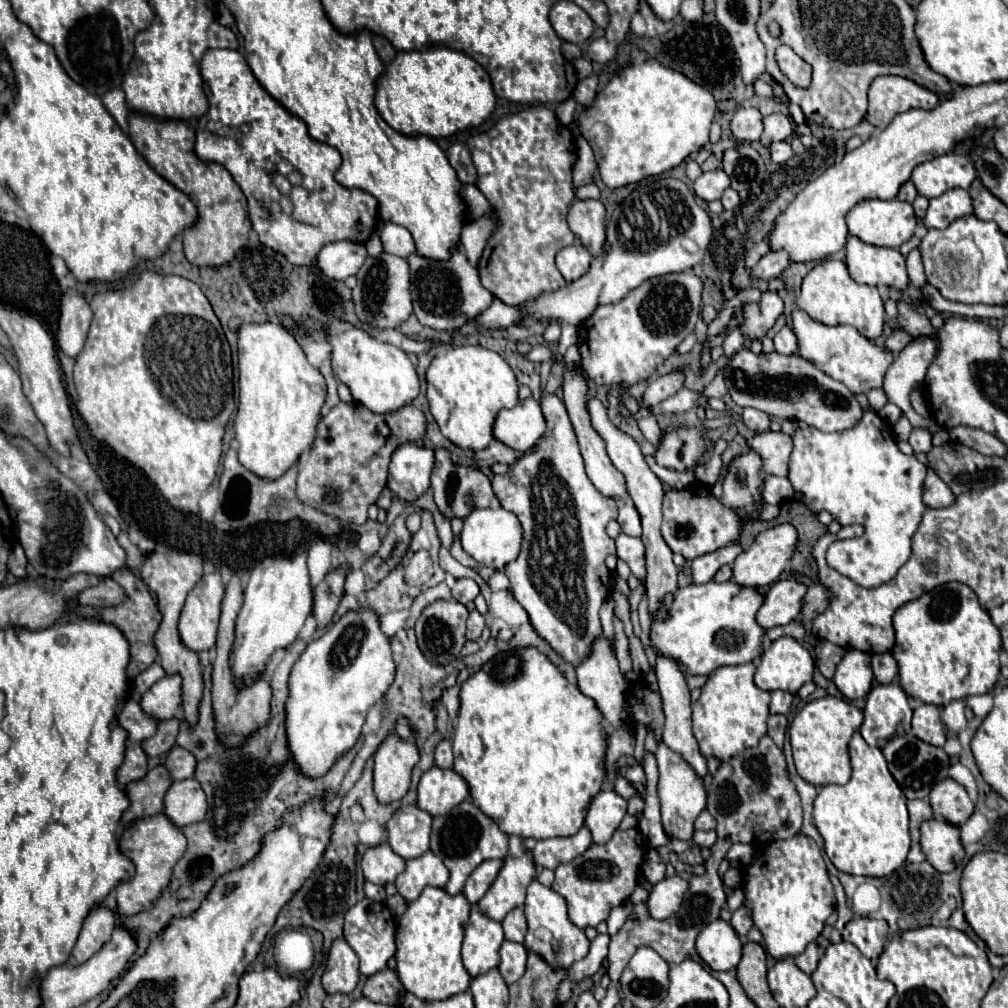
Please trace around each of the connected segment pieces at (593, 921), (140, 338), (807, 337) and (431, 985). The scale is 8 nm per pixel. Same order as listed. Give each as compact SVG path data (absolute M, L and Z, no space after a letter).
M638 829L616 831L612 839L604 845L588 847L580 857L570 863L556 867L556 879L552 889L562 895L568 903L568 917L570 921L584 929L596 927L600 921L608 919L610 909L622 905L638 885L640 865L644 861L644 839Z
M142 271L140 277L124 287L124 289L114 289L114 291L106 291L106 293L98 293L90 299L90 307L94 311L94 319L88 331L88 339L86 345L82 349L82 353L76 357L76 365L74 365L74 385L78 391L78 403L76 409L82 415L82 419L88 423L88 427L92 429L92 435L100 441L104 441L106 445L110 445L118 455L126 457L130 463L134 463L136 467L140 467L160 489L160 493L170 501L170 505L174 505L180 511L188 511L188 513L200 513L198 509L198 501L200 497L206 493L206 489L212 485L218 465L220 465L220 455L222 455L222 437L224 437L224 427L236 407L234 403L234 385L232 385L232 361L230 361L230 345L224 337L222 325L218 321L218 317L212 311L210 301L206 299L206 295L200 291L200 287L184 277L178 275L162 275L156 271Z
M802 309L792 311L792 331L798 339L798 353L808 359L820 371L828 373L832 379L844 383L852 393L868 393L870 389L880 389L886 369L892 363L892 353L870 343L852 325L822 325L808 317Z
M426 887L422 895L408 903L396 931L396 973L402 987L422 1001L444 1001L462 993L470 985L470 975L462 965L460 947L464 925L470 917L470 903L460 895L448 895L444 889Z

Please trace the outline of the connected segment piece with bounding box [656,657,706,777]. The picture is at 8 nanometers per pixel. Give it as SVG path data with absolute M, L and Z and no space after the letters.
M658 657L656 677L658 677L658 687L660 687L660 697L662 697L662 703L664 703L664 715L666 715L666 723L664 723L664 729L662 729L662 741L674 753L678 753L696 771L696 775L704 777L706 775L706 759L700 755L698 743L692 735L692 709L690 709L690 691L688 691L688 685L686 685L686 677L678 669L678 665L668 657Z

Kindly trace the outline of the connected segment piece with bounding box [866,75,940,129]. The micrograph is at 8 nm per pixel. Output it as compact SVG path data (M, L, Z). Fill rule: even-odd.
M896 75L876 77L868 89L868 123L878 129L888 127L888 123L904 111L910 109L934 109L938 105L938 95L924 89L922 85Z

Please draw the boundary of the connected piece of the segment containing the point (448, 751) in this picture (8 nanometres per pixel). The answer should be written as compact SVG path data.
M448 739L438 743L434 753L434 763L440 769L452 769L452 743Z

